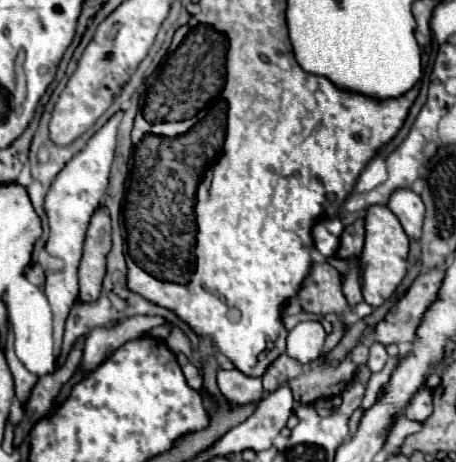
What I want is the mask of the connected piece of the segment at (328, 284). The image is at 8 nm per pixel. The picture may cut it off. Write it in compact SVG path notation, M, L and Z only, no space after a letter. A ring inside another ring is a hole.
M313 263L309 275L297 291L299 305L305 313L345 315L349 311L341 293L341 275L329 263Z

